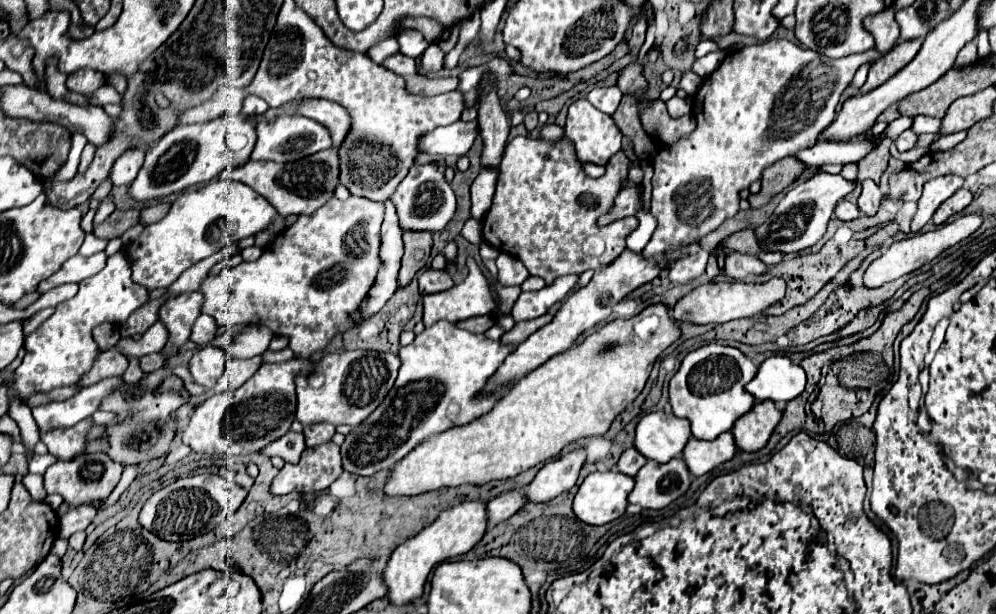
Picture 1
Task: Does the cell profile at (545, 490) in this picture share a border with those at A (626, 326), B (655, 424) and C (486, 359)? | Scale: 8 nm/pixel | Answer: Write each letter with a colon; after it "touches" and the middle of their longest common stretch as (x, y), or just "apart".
A: touches (552, 458)
B: apart
C: apart

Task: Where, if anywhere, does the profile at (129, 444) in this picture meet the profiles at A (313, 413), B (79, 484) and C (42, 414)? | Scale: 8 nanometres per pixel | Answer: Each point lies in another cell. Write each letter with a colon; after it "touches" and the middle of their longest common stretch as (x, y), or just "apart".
A: apart
B: touches (115, 460)
C: touches (108, 395)

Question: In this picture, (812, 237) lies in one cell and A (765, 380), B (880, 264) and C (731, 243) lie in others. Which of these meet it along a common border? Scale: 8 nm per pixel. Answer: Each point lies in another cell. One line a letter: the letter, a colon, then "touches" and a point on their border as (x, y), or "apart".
A: apart
B: apart
C: touches (757, 239)

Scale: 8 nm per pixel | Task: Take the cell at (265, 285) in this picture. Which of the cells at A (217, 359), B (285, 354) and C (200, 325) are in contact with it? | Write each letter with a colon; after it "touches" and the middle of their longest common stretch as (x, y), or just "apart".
A: apart
B: touches (292, 351)
C: touches (212, 317)

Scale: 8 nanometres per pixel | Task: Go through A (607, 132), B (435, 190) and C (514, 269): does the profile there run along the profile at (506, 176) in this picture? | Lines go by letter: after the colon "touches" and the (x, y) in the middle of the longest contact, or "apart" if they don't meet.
A: touches (573, 149)
B: apart
C: touches (518, 259)

